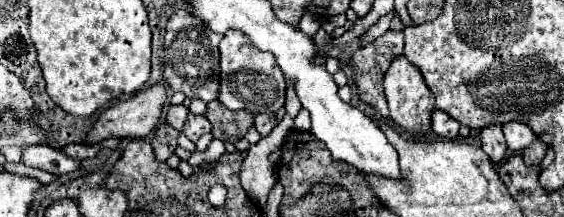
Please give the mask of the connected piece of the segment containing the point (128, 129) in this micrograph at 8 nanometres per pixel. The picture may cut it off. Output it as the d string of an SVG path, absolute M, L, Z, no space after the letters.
M161 83L135 93L127 101L119 101L117 105L103 111L99 121L91 127L87 143L93 145L103 139L109 139L109 137L115 137L115 139L143 139L143 137L147 137L157 127L157 123L161 119L161 111L165 107L165 101L167 101L167 87Z

